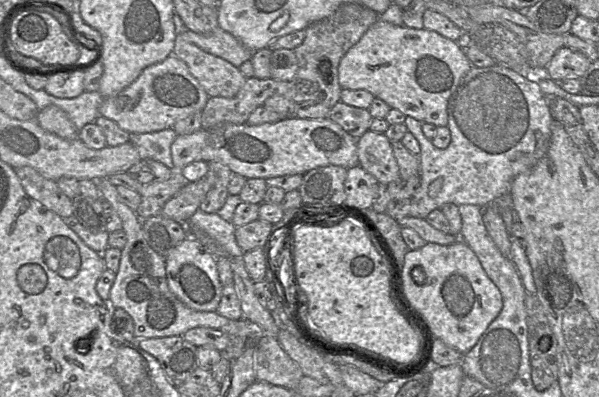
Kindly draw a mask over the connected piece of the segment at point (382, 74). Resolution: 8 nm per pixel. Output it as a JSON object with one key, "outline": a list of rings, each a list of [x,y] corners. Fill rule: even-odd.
{"outline":[[[379,18],[342,57],[338,81],[342,89],[366,90],[405,116],[440,127],[448,125],[448,100],[471,66],[457,42],[435,31],[397,26]]]}

